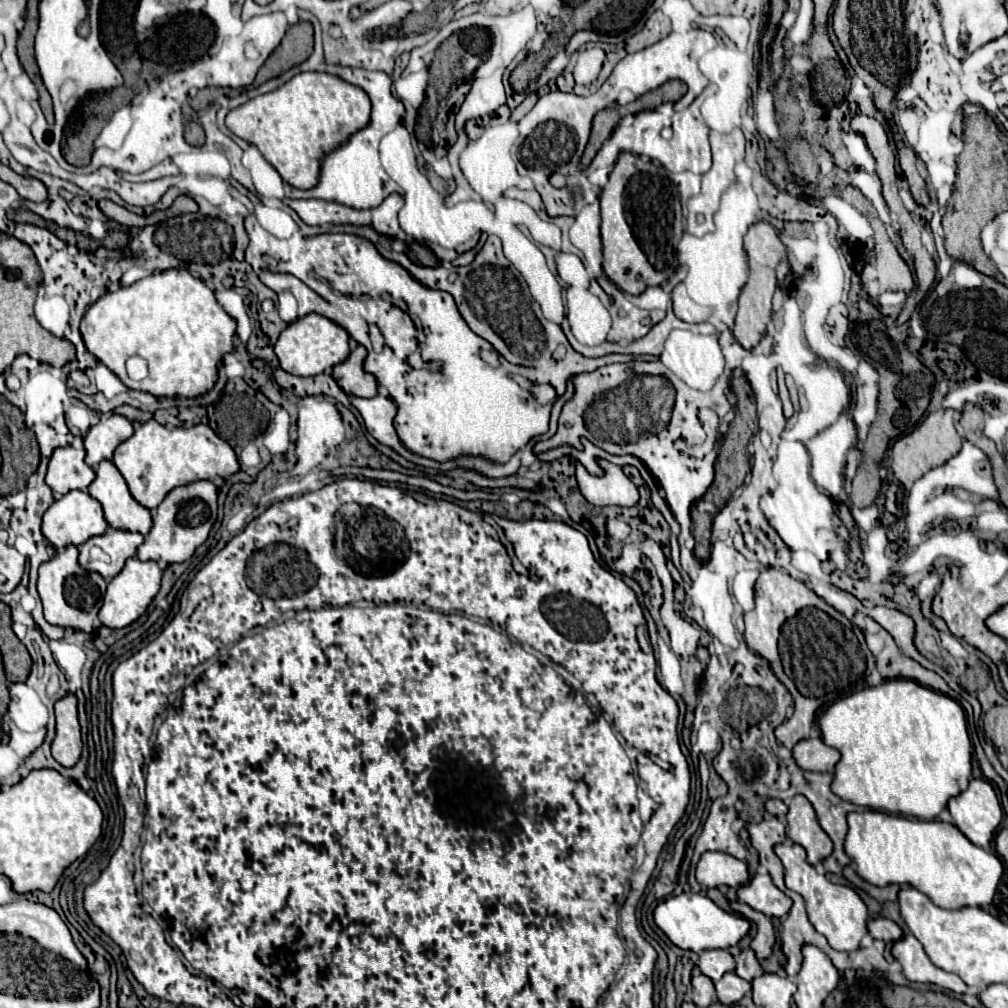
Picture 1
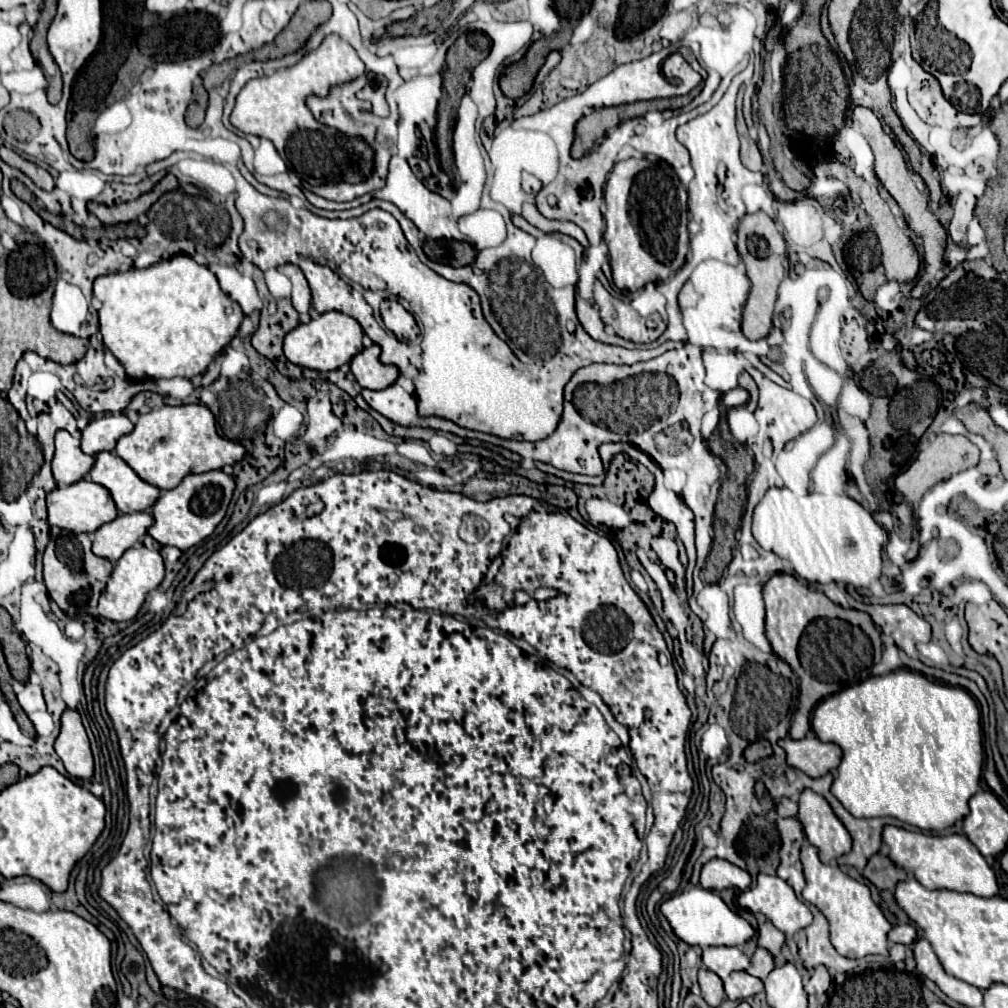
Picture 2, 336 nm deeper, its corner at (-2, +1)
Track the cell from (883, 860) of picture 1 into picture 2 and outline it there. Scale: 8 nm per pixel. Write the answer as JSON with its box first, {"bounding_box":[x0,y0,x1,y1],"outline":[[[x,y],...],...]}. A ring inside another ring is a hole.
{"bounding_box":[883,826,997,896],"outline":[[[885,826],[883,842],[889,846],[889,858],[903,870],[913,870],[915,878],[929,890],[945,888],[957,892],[971,892],[975,896],[997,896],[997,878],[981,852],[969,842],[967,836],[931,836],[923,832],[909,832],[897,826]]]}

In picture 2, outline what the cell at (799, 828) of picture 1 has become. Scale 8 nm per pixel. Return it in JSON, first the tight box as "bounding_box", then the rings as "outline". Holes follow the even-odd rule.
{"bounding_box":[799,790,851,862],"outline":[[[803,790],[799,798],[799,822],[809,842],[819,848],[821,862],[831,862],[851,850],[851,838],[825,798],[813,790]]]}

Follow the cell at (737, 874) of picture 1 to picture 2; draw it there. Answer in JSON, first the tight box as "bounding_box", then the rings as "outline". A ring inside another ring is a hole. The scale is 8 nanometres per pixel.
{"bounding_box":[701,858,751,892],"outline":[[[713,858],[701,870],[701,886],[713,892],[721,892],[725,888],[745,890],[751,884],[751,876],[747,870],[733,866],[731,862]]]}

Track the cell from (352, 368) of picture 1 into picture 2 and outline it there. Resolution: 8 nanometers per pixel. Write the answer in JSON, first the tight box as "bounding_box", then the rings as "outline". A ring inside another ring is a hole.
{"bounding_box":[351,344,399,390],"outline":[[[373,344],[371,348],[365,348],[361,354],[357,354],[351,360],[351,372],[363,388],[383,390],[383,388],[391,386],[399,376],[397,366],[383,364],[379,360],[379,354],[381,354],[381,348],[377,344]]]}

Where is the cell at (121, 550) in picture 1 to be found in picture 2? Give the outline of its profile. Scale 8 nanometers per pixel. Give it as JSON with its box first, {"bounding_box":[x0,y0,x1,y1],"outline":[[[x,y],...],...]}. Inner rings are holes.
{"bounding_box":[93,510,155,562],"outline":[[[151,510],[119,514],[115,520],[99,526],[93,532],[93,552],[97,556],[109,558],[111,562],[119,560],[125,550],[135,546],[141,536],[147,534],[149,526],[155,522]]]}

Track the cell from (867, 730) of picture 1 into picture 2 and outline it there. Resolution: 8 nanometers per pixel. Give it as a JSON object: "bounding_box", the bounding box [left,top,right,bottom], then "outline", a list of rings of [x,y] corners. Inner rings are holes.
{"bounding_box":[813,670,983,830],"outline":[[[893,670],[883,676],[871,676],[861,684],[849,686],[837,694],[827,696],[821,700],[813,712],[813,732],[821,742],[835,742],[843,750],[843,760],[837,768],[837,778],[833,780],[833,796],[855,816],[855,818],[883,818],[891,816],[905,824],[917,826],[921,830],[945,830],[953,826],[957,820],[963,820],[969,814],[967,800],[979,790],[979,778],[981,778],[981,766],[983,766],[983,746],[981,746],[981,714],[973,698],[967,690],[947,686],[947,684],[935,684],[927,680],[923,674],[911,672],[911,670]]]}

